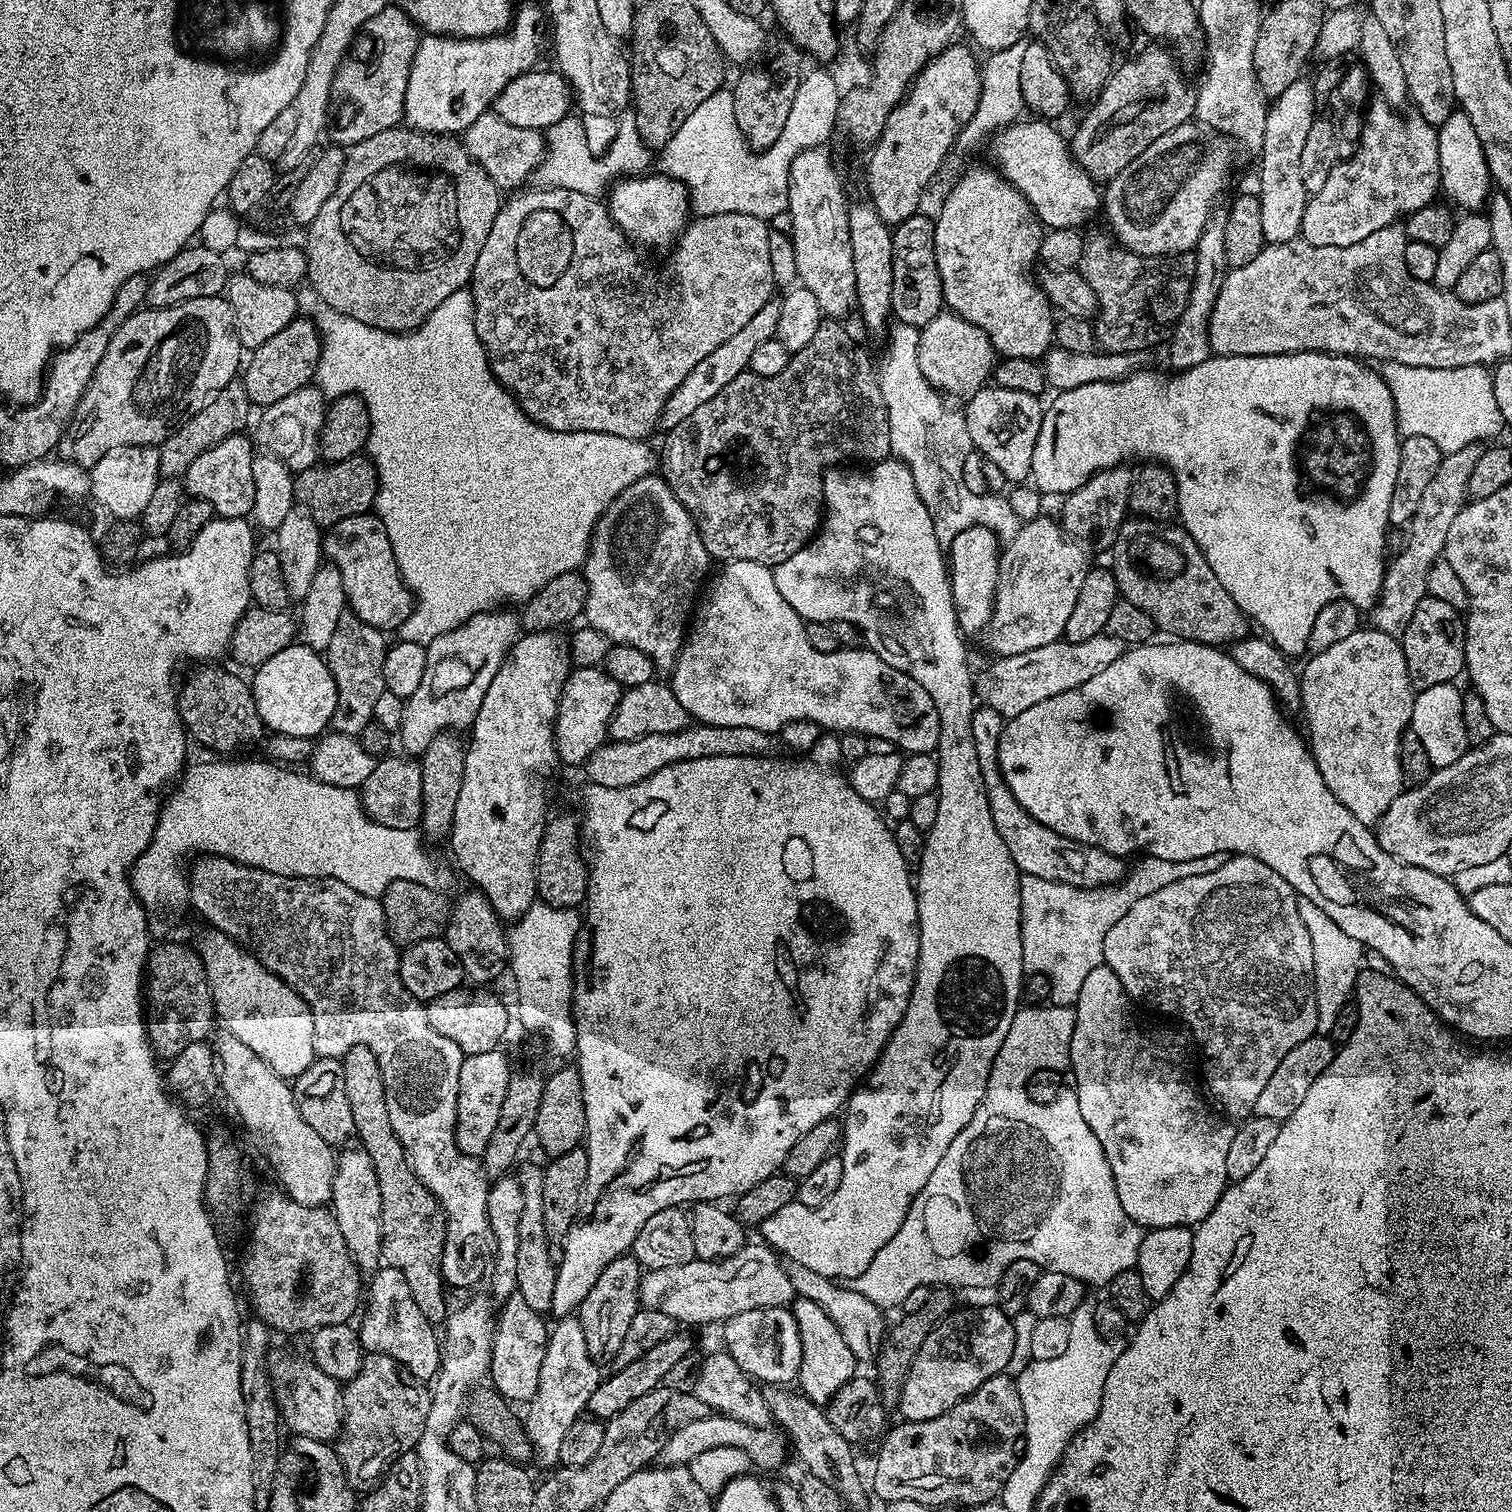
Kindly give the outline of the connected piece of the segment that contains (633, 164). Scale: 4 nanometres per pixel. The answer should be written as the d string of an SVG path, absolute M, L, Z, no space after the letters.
M576 114L564 116L554 126L548 128L544 135L545 158L532 175L537 187L573 190L587 196L598 196L616 177L641 175L649 169L647 167L652 156L651 149L648 149L638 134L635 117L630 114L623 115L618 120L616 136L603 159L590 154L584 121L580 116L576 117Z

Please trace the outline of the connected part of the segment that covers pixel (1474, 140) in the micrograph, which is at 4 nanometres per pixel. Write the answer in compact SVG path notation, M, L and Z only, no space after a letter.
M1454 110L1448 115L1448 119L1439 125L1436 137L1440 159L1440 186L1443 195L1448 195L1457 209L1460 207L1464 208L1460 210L1467 210L1472 214L1479 213L1490 199L1494 181L1484 157L1482 142L1478 140L1478 133L1474 130L1470 118L1466 113Z

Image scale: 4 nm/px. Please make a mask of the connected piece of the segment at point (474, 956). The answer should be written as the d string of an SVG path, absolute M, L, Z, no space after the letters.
M479 890L464 892L452 904L452 913L444 928L442 939L454 950L458 962L464 967L465 977L473 985L488 986L491 980L505 975L510 964L508 938L505 925Z

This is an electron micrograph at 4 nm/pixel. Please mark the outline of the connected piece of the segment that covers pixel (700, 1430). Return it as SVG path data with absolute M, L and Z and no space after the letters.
M710 1414L706 1418L698 1418L694 1422L686 1422L678 1431L669 1436L668 1441L664 1444L663 1450L660 1451L659 1459L665 1465L687 1465L698 1454L703 1454L705 1450L714 1450L714 1446L734 1446L738 1450L746 1450L750 1454L753 1465L759 1468L780 1468L790 1456L790 1448L786 1443L785 1437L768 1432L767 1427L738 1422L729 1416L719 1414Z

